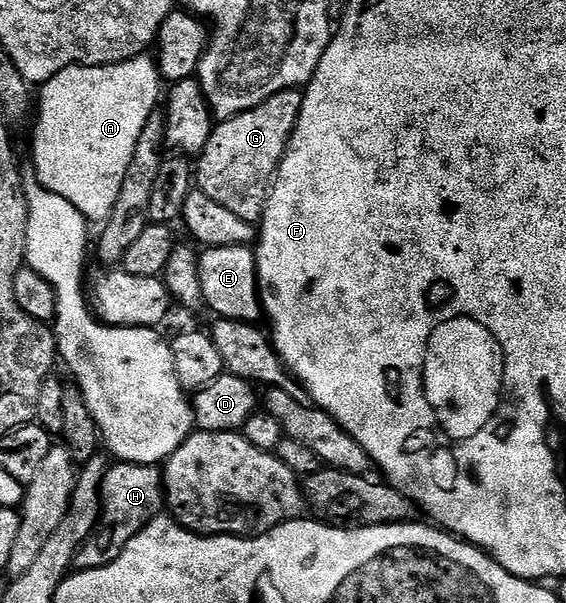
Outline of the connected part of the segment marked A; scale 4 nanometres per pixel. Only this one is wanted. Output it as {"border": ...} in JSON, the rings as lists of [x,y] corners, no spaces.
{"border":[[[151,55],[119,61],[115,65],[70,65],[65,71],[53,75],[53,79],[45,82],[37,93],[35,142],[31,145],[31,157],[39,184],[67,199],[88,222],[107,221],[113,203],[117,203],[129,159],[133,159],[133,147],[137,147],[137,139],[141,139],[149,115],[160,104],[159,85],[159,66]]]}

